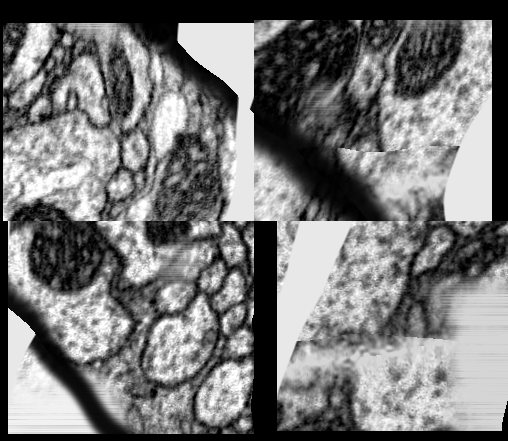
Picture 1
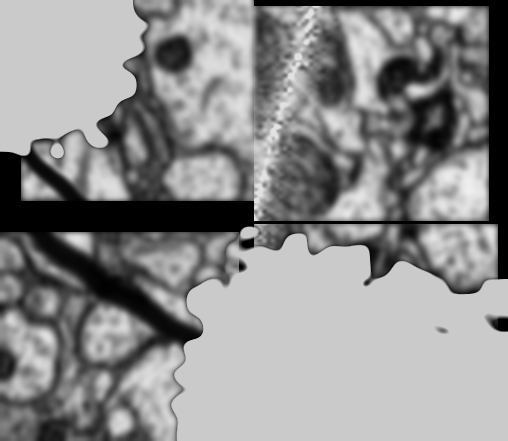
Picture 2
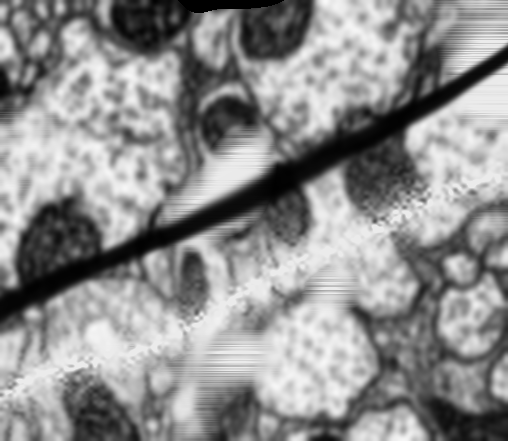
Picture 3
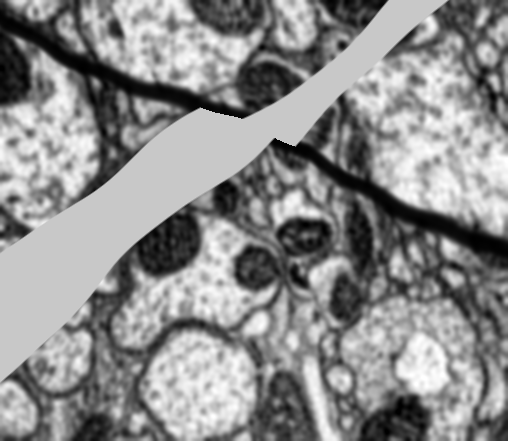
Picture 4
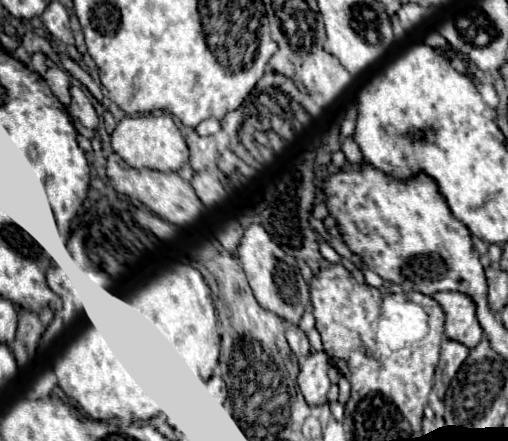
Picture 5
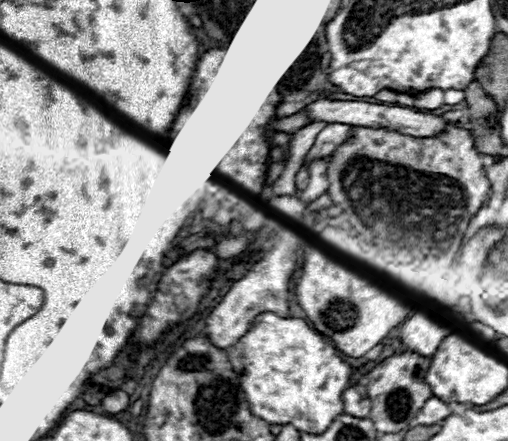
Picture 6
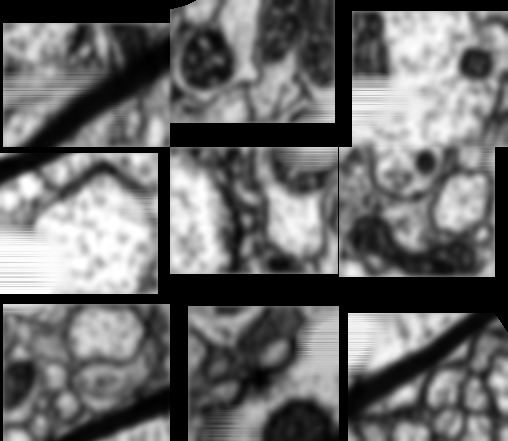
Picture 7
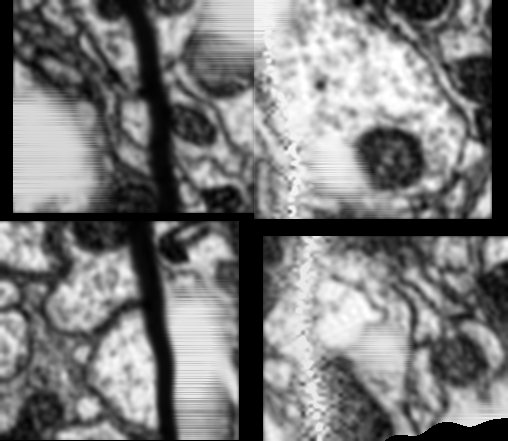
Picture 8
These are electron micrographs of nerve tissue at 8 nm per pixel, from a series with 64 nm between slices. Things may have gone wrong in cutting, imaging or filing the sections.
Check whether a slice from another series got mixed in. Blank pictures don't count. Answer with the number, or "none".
6

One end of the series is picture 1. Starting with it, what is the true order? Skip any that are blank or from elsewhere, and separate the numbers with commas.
1, 3, 4, 8, 7, 2, 5

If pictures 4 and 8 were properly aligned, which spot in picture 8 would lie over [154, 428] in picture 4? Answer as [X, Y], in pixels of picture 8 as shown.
[110, 414]

